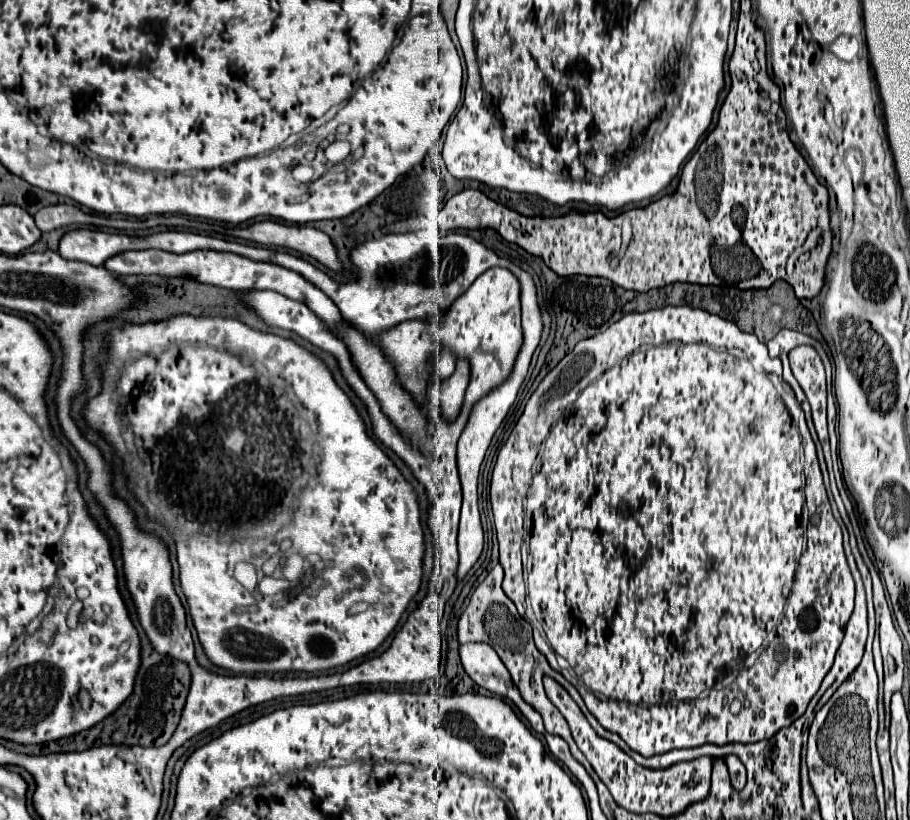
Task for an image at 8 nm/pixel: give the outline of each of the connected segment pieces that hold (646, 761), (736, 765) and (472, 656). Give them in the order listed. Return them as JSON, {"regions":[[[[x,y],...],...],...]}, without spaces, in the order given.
{"regions":[[[[631,748],[627,750],[627,754],[639,764],[639,766],[645,766],[645,768],[653,768],[653,770],[665,770],[669,766],[661,766],[661,760],[659,756],[653,756],[653,758],[643,758],[643,756],[637,756],[637,752],[633,752]]],[[[725,756],[725,762],[727,762],[727,766],[729,766],[729,776],[731,776],[733,790],[745,788],[747,774],[745,774],[745,766],[741,764],[741,760],[739,760],[737,756]]],[[[465,644],[459,648],[459,656],[467,676],[477,686],[487,688],[489,692],[499,694],[503,698],[509,698],[529,720],[533,730],[543,730],[541,714],[521,698],[519,688],[513,684],[507,668],[503,666],[503,662],[489,644]]]]}

